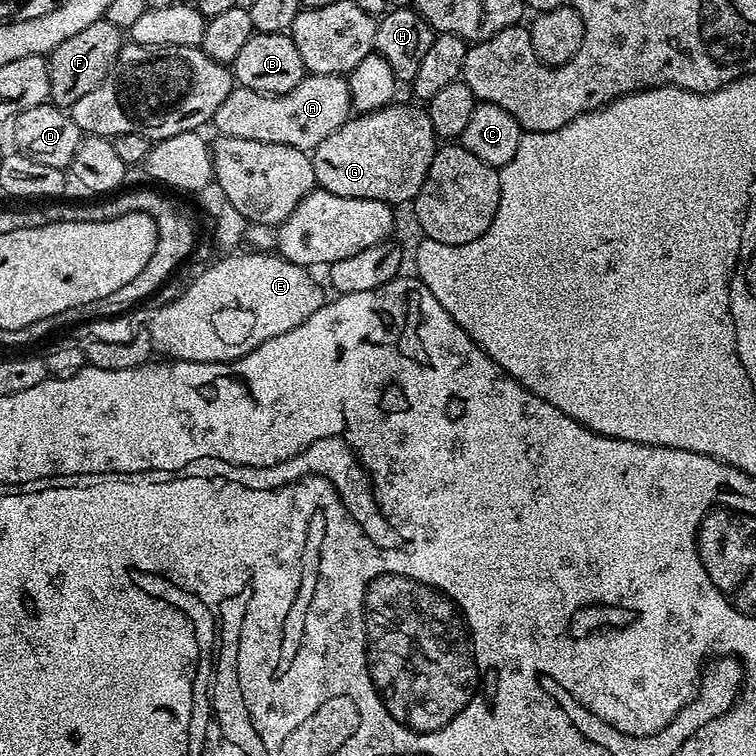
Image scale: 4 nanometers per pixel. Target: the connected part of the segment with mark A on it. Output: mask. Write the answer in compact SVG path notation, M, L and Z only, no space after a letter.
M334 74L305 75L294 90L277 96L255 92L249 88L233 87L231 94L218 106L211 123L216 124L220 136L250 138L258 142L274 142L278 146L294 146L315 150L338 126L350 119L353 111L352 99L348 93L348 82L344 76Z

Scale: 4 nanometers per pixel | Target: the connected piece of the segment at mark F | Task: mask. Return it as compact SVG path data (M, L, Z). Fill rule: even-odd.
M109 20L94 22L94 26L86 26L86 30L74 34L74 38L66 38L62 46L48 53L48 77L50 90L48 95L51 103L61 110L71 109L78 98L93 92L98 85L107 78L120 53L122 47L121 29L115 28Z

